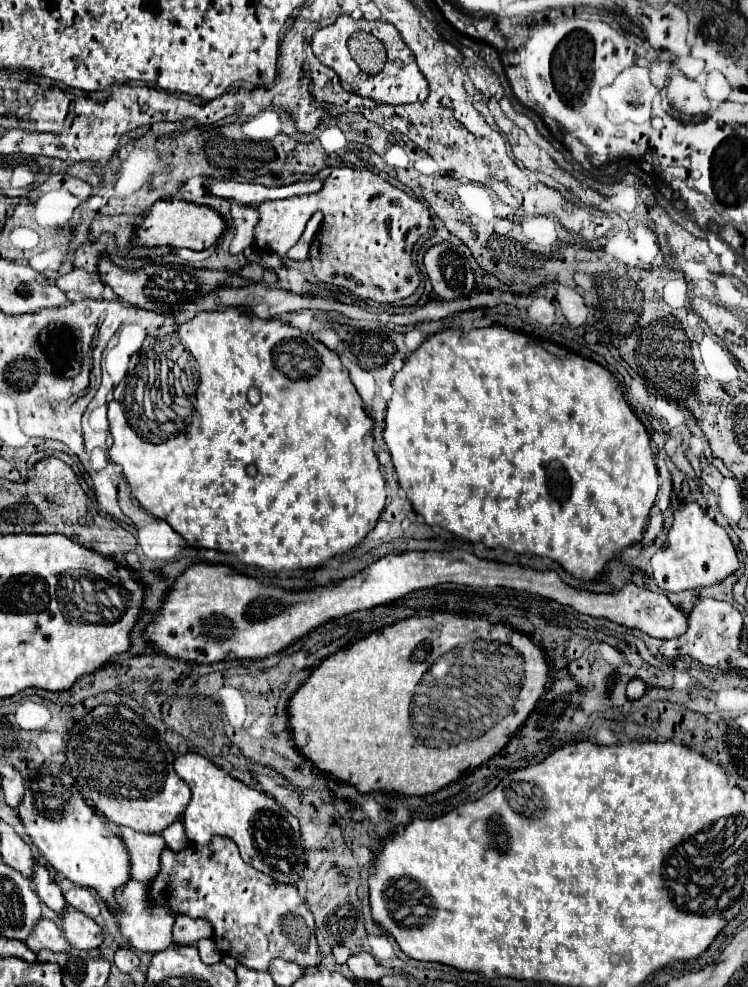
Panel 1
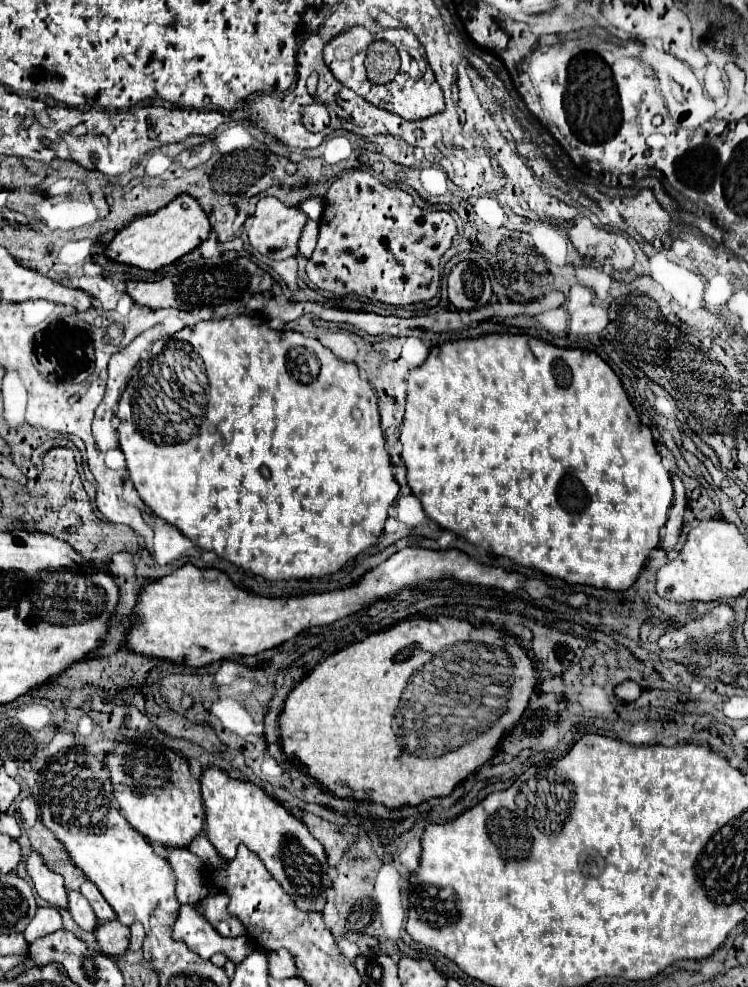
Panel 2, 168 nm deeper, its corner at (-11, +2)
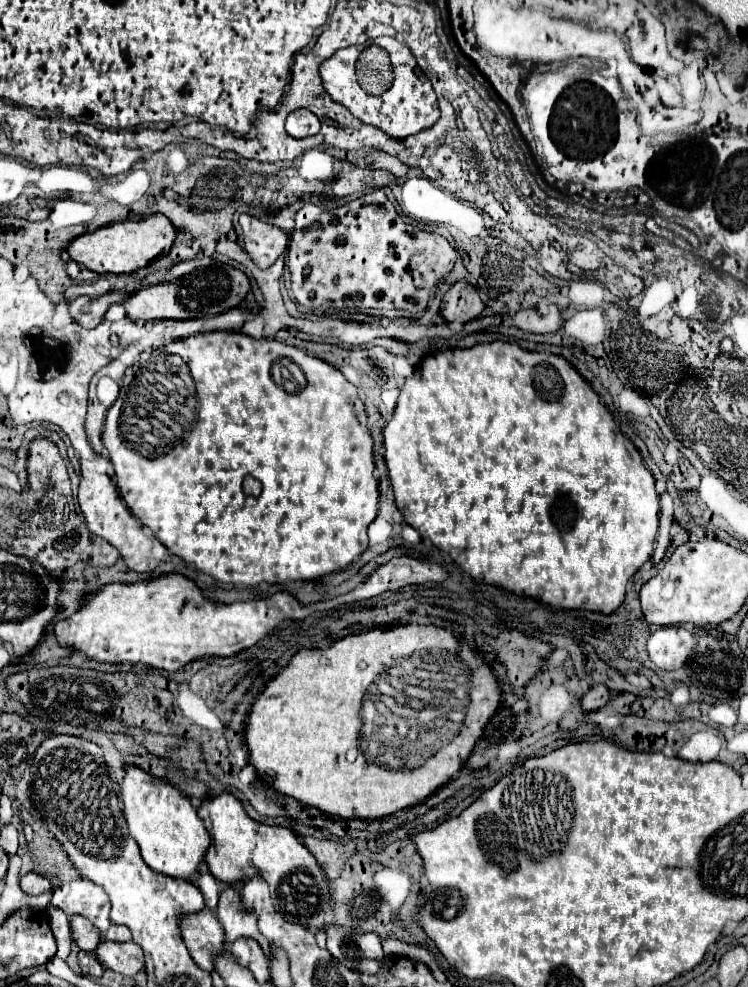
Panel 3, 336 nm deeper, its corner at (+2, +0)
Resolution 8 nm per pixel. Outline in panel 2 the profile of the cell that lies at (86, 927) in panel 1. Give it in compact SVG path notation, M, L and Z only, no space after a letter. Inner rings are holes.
M108 921L104 925L98 925L94 935L100 951L108 957L118 957L128 951L130 929L126 925L120 925L118 921Z

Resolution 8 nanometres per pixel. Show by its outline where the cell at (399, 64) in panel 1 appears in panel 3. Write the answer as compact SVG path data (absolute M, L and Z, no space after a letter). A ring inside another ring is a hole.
M379 37L373 43L379 43L379 47L383 47L391 57L393 73L395 73L393 85L383 95L377 95L377 97L367 95L359 87L359 83L355 83L355 61L357 61L357 55L363 51L363 45L351 45L351 47L335 51L329 59L325 59L319 65L319 73L323 79L325 91L331 95L333 101L345 105L357 119L379 127L381 131L389 133L391 137L403 139L413 133L419 133L421 129L431 127L439 119L435 91L433 91L429 79L423 75L421 67L417 67L417 61L413 59L409 47L405 43L401 43L397 37Z

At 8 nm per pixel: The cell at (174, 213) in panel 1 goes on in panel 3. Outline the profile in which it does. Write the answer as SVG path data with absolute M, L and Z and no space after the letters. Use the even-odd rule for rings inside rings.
M155 213L151 217L139 219L139 221L121 221L107 227L97 229L95 233L81 235L71 241L67 247L69 257L77 263L83 263L87 269L95 273L135 273L137 269L143 269L151 265L155 259L169 253L177 239L179 229L161 213Z

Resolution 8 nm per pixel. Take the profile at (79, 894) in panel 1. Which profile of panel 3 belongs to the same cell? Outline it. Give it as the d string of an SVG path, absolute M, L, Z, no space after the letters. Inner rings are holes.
M77 879L55 889L51 897L51 905L57 905L67 915L83 915L87 917L101 933L105 933L111 925L109 921L109 897L103 895L101 887L89 883L87 879Z

